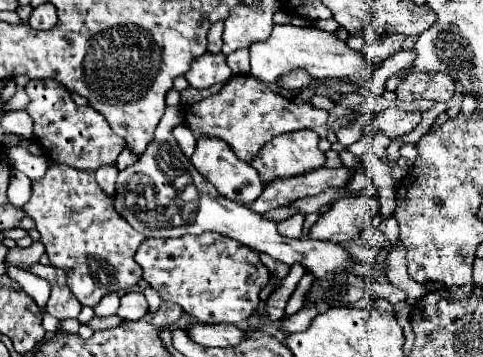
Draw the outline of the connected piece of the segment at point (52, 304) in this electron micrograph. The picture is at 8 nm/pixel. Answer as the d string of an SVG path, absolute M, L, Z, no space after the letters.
M34 263L30 269L30 273L46 279L52 287L50 299L48 299L48 313L54 315L56 319L68 319L68 317L78 317L82 305L78 303L78 299L72 295L72 291L66 287L66 275L62 275L62 271L58 271L56 267L46 267L40 263Z

